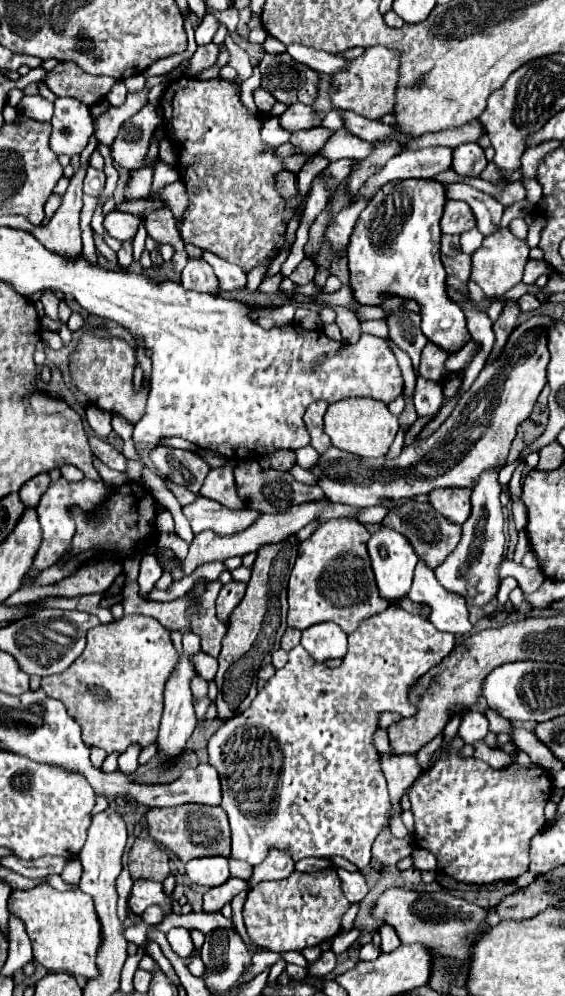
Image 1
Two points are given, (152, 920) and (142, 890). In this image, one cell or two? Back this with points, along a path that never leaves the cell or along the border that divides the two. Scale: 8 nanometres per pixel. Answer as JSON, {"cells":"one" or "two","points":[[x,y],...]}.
{"cells":"two","points":[[140,915],[144,914],[144,911],[148,907],[151,907],[152,905],[163,906],[163,908],[166,909],[167,914]]}

